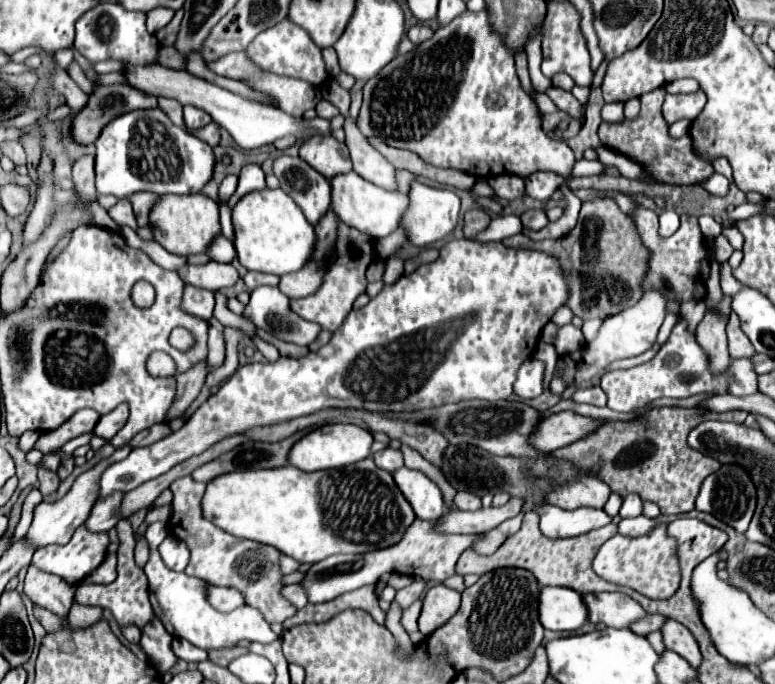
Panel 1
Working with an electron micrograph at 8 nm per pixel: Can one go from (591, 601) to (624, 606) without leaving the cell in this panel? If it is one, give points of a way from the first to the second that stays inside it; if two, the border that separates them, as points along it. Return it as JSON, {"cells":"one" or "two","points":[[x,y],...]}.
{"cells":"one","points":[[608,608]]}

